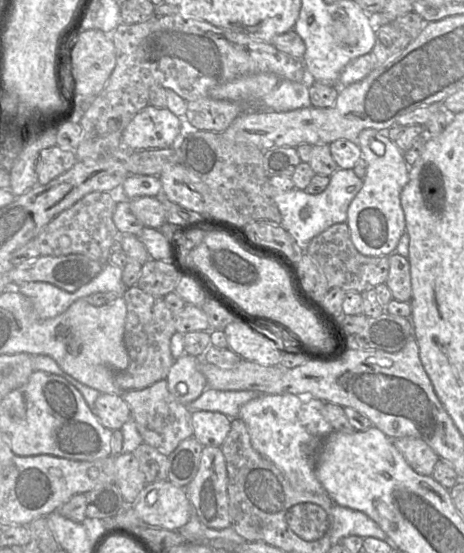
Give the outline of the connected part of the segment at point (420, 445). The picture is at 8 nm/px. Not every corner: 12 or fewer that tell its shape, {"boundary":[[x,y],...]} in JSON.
{"boundary":[[413,437],[393,440],[409,466],[432,476],[439,456]]}

